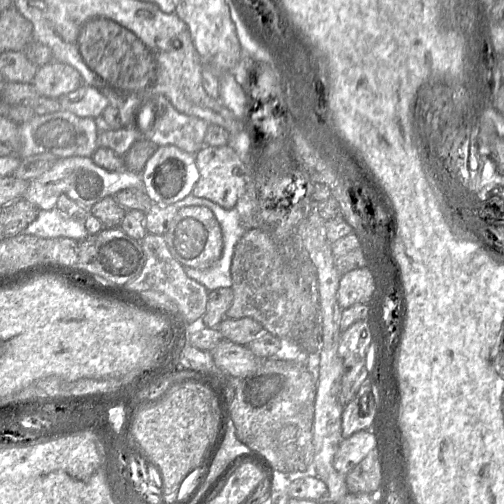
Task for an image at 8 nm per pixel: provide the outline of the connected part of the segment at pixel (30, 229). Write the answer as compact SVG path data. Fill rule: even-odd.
M56 207L49 211L39 210L37 218L21 234L50 239L63 237L77 242L85 240L88 236L85 222L69 218Z

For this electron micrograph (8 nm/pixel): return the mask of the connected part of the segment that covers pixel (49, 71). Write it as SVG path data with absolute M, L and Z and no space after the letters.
M55 60L39 67L31 83L41 96L49 98L60 98L83 85L74 67Z

